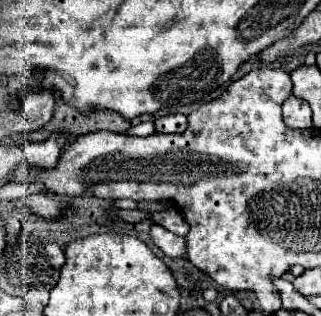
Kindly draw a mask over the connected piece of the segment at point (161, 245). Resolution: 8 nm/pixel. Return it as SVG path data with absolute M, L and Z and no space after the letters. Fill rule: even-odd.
M152 225L150 227L150 239L152 243L170 259L186 259L186 239L160 227Z

